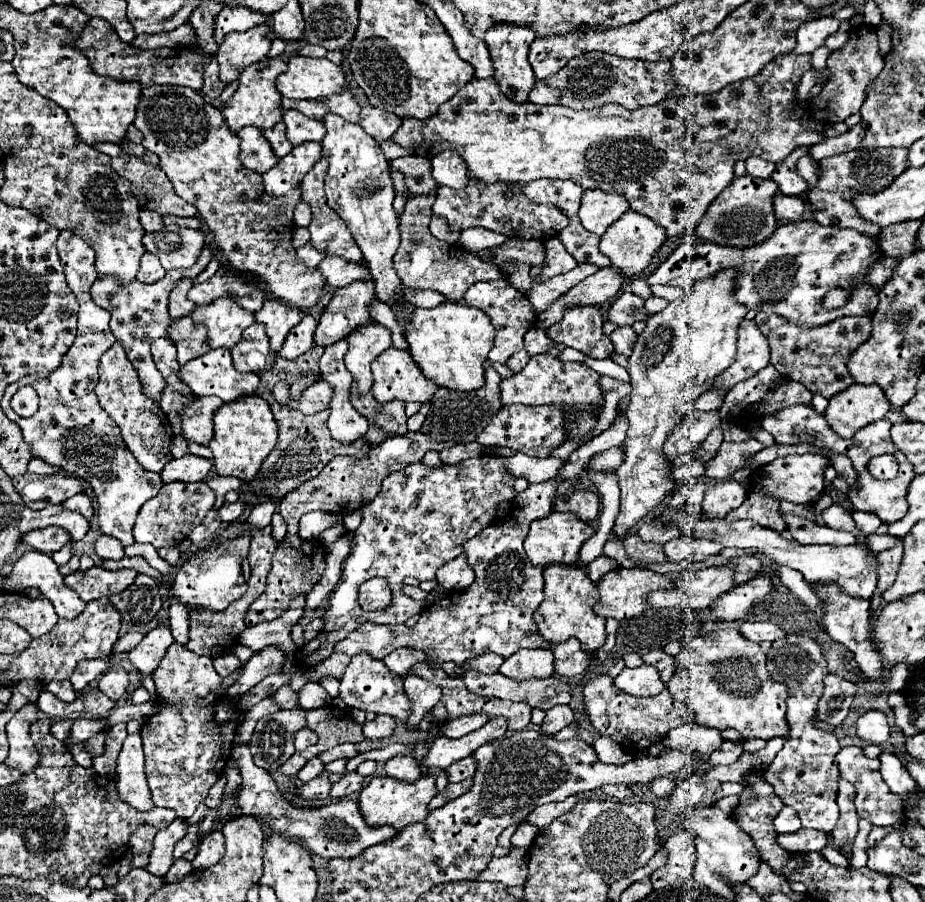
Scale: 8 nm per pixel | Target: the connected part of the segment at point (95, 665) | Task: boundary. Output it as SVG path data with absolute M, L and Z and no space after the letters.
M103 658L103 660L83 660L73 676L71 676L71 684L73 684L73 690L75 692L81 692L89 682L97 680L99 676L103 676L107 670L111 668L111 660L109 658Z

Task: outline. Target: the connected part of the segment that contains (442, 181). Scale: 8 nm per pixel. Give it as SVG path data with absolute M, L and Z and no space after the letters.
M451 150L441 152L433 158L433 178L437 180L439 186L449 186L449 188L465 188L469 178L467 178L467 164L453 154Z

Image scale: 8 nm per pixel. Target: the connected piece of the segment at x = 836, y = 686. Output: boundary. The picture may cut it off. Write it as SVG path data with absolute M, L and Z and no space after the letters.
M827 674L825 678L825 692L817 706L817 716L829 724L839 724L859 690L859 684L853 684L837 674Z

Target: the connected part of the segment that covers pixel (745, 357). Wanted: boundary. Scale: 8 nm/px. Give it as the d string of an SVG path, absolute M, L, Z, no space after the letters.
M743 320L737 334L737 360L715 378L715 388L731 390L735 384L753 378L769 364L767 338L759 334L753 320Z

